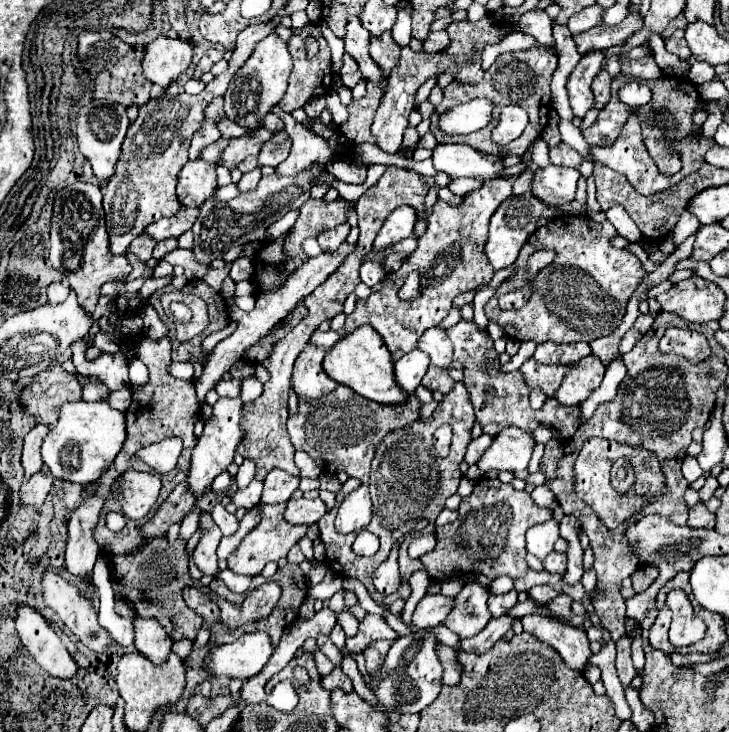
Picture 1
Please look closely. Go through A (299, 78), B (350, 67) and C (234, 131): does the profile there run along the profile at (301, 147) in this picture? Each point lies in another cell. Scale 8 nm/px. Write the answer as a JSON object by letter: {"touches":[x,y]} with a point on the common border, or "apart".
{"A":{"touches":[283,110]},"B":"apart","C":"apart"}

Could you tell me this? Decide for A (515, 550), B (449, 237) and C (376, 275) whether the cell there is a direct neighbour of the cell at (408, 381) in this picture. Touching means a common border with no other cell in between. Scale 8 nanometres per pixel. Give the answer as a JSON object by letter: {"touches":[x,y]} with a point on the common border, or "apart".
{"A":"apart","B":{"touches":[405,354]},"C":"apart"}

